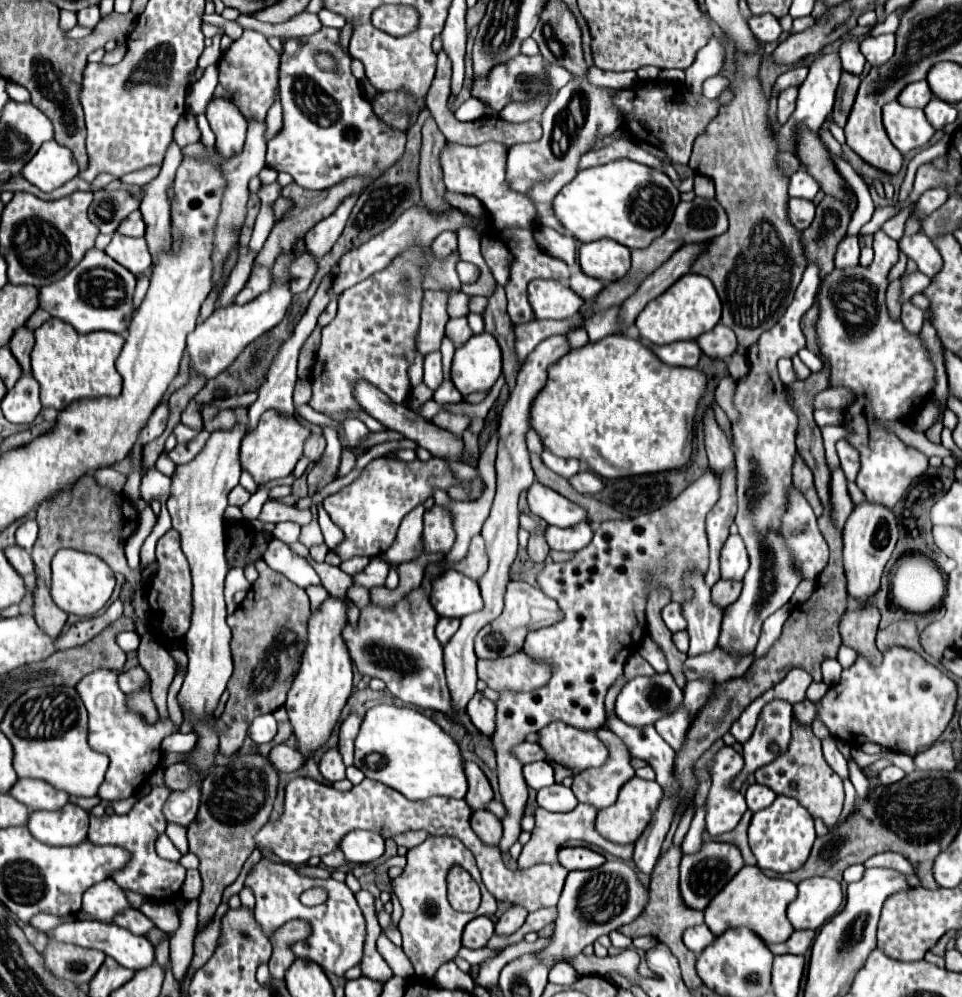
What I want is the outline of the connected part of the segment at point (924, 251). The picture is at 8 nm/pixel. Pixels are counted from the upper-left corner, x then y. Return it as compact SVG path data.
M917 232L911 238L903 236L899 240L899 248L907 254L907 258L915 260L919 270L927 276L935 276L943 266L943 258L939 250L933 246L933 242L923 232Z

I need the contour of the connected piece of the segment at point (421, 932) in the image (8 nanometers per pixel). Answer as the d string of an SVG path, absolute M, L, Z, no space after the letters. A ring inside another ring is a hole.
M427 836L423 844L411 848L407 852L407 866L403 868L401 876L391 880L391 886L395 896L399 898L399 904L403 906L403 916L399 922L399 930L403 936L403 952L409 956L415 974L425 980L431 980L441 964L457 956L461 948L461 934L469 920L477 916L495 914L495 898L481 882L471 850L467 850L461 840L451 836ZM453 866L461 866L469 874L473 874L473 880L481 888L481 906L475 914L457 912L447 900L447 874Z

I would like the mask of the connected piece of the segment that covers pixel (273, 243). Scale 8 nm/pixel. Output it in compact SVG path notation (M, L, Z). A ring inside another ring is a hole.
M349 178L349 180L345 180L343 184L337 184L337 186L333 186L333 188L321 190L321 192L299 188L295 182L289 184L289 186L285 186L285 188L281 188L279 194L281 194L281 198L289 198L289 200L293 202L293 212L291 212L289 218L281 220L281 224L275 224L275 226L273 226L273 230L271 230L271 234L269 234L269 238L267 238L267 242L265 242L265 246L263 246L261 252L257 254L255 262L257 262L257 264L263 264L263 266L267 266L267 268L273 268L273 262L275 262L275 258L277 258L279 254L293 250L297 238L305 236L307 230L313 228L313 224L317 224L321 218L325 218L325 216L329 216L331 212L335 212L335 208L339 206L339 202L341 202L343 198L347 198L349 194L361 192L361 190L365 188L365 184L369 186L369 184L371 184L371 178Z

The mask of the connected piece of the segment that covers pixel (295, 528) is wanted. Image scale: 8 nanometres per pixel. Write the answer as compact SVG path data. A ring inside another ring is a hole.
M279 522L273 530L273 536L287 544L299 541L301 526L294 522Z

